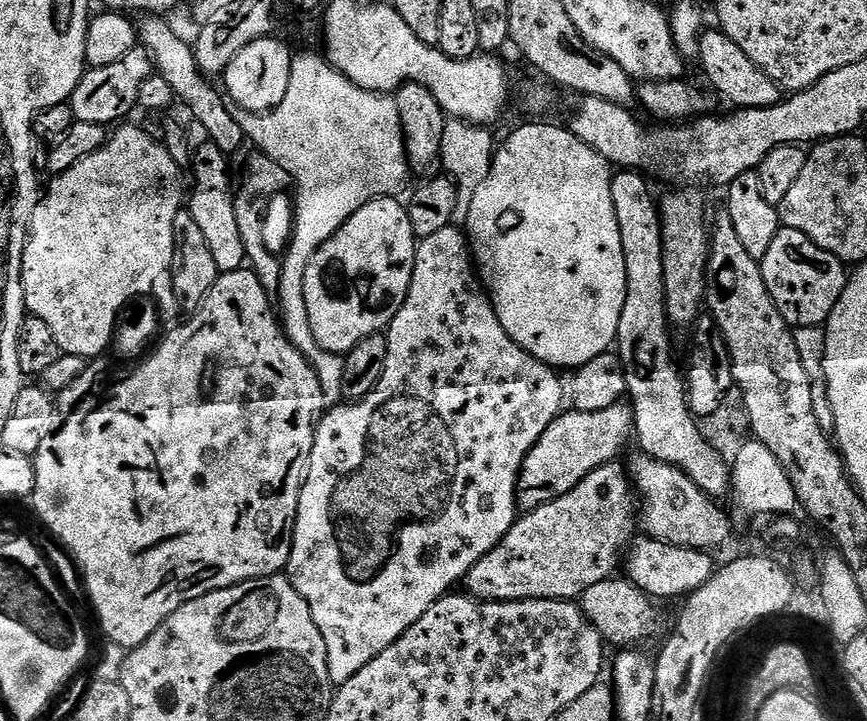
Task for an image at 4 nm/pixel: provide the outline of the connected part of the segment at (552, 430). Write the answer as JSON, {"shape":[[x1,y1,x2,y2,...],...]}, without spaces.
{"shape":[[624,402,610,406,610,410,560,413,526,454,516,483,517,509,533,512,546,502,554,502,554,498,562,498,562,494,570,494,586,474,613,463,633,432,632,409]]}

